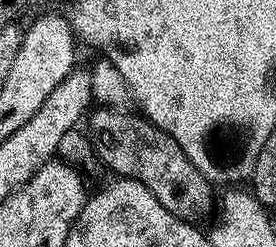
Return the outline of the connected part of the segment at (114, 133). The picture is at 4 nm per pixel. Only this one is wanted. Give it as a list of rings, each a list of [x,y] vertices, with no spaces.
[[[96,108],[87,115],[86,133],[91,139],[99,161],[104,166],[108,165],[113,170],[113,175],[133,178],[146,188],[150,188],[158,204],[162,204],[162,208],[166,208],[174,216],[185,220],[200,220],[196,218],[204,218],[208,213],[211,215],[214,210],[214,194],[212,198],[212,186],[204,179],[207,178],[205,171],[199,170],[188,159],[186,152],[182,152],[182,148],[178,148],[178,144],[174,144],[174,140],[166,132],[162,132],[162,128],[158,128],[139,113],[127,114],[126,110],[124,108]]]

